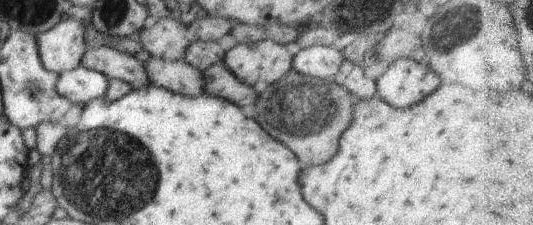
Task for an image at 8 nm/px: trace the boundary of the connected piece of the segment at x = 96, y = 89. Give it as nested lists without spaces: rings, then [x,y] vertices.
[[[83,66],[58,75],[55,90],[59,96],[79,105],[101,98],[109,86],[109,78],[101,72]]]

